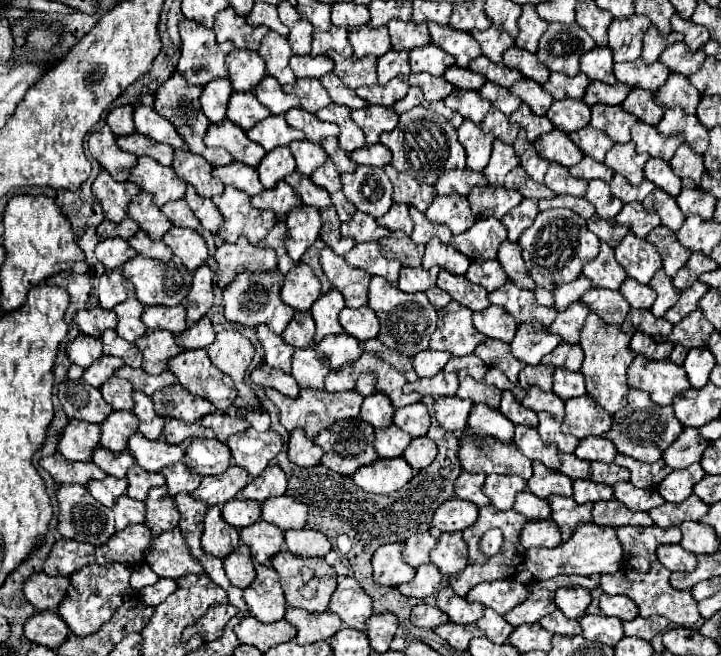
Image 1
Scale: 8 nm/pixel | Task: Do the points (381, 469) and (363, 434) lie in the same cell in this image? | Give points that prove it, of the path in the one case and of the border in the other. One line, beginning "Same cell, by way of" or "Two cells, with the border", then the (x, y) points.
Two cells, with the border (352, 476), (357, 471), (359, 471), (361, 467), (371, 465), (371, 463), (374, 463), (379, 457)

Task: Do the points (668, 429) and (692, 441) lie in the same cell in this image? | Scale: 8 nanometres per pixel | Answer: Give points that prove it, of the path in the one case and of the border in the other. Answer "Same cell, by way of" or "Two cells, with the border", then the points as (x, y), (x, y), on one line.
Two cells, with the border (662, 458), (667, 447), (670, 447), (671, 443), (674, 443), (679, 438), (684, 427)

